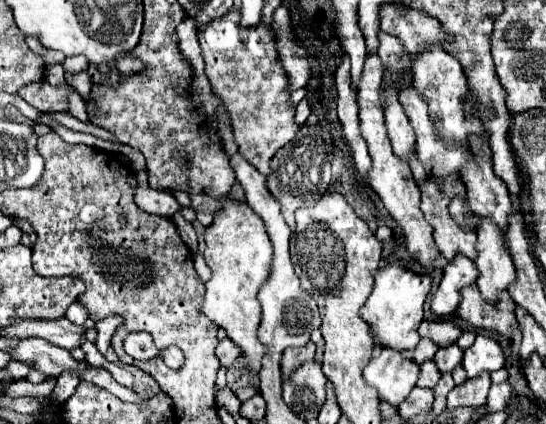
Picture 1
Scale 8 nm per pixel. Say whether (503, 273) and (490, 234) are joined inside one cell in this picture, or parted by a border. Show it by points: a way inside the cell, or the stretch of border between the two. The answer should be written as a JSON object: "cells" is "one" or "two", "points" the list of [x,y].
{"cells":"one","points":[[499,266]]}

